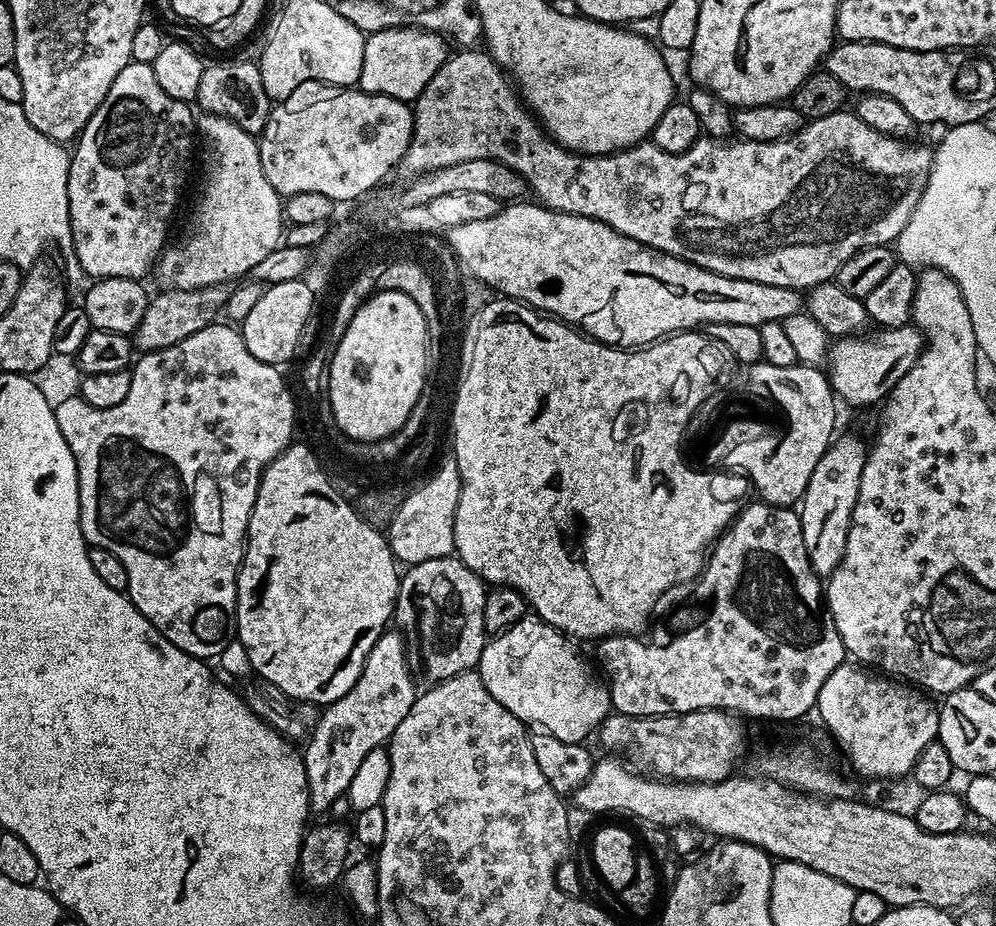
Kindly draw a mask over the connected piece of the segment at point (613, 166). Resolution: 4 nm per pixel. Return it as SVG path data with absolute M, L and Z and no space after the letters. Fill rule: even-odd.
M473 46L471 48L453 51L448 59L445 60L444 65L438 70L438 74L434 74L434 78L430 78L426 90L422 90L422 94L414 102L414 111L412 113L412 137L410 138L410 146L406 150L406 154L402 161L403 171L408 171L408 174L419 174L422 172L429 172L430 170L438 170L442 166L454 166L454 162L470 162L470 158L490 158L491 160L497 160L506 166L510 166L510 170L514 170L519 174L525 182L527 191L529 193L533 192L533 194L536 195L533 197L535 197L539 203L543 204L544 207L553 208L555 212L565 212L566 214L574 214L575 216L585 216L586 218L601 220L606 226L618 230L618 234L626 234L626 238L634 238L634 242L642 242L654 250L665 252L671 256L677 256L686 262L690 262L694 266L702 266L706 270L710 270L714 274L722 274L726 278L742 278L743 280L749 280L750 282L766 282L766 286L786 286L787 288L794 288L797 290L811 290L818 287L819 284L829 283L829 281L835 277L839 268L842 267L848 259L854 258L854 256L864 248L878 247L880 245L888 246L899 238L902 234L902 230L906 226L906 222L910 222L910 214L914 214L914 206L918 206L918 202L922 198L924 187L928 181L928 175L932 169L932 155L934 152L931 147L927 148L924 144L912 144L916 142L909 142L908 140L895 140L892 136L882 134L878 130L874 130L874 126L866 126L866 122L862 122L862 118L858 118L855 111L852 110L841 110L830 114L828 117L818 118L817 120L808 120L807 123L801 127L800 131L793 132L792 135L782 138L781 140L771 140L770 142L756 142L754 140L746 140L743 138L729 138L726 140L701 138L694 142L694 146L690 146L690 150L679 152L678 154L670 154L666 150L659 148L656 144L645 142L642 144L635 144L632 148L624 148L620 152L612 152L609 156L582 156L578 152L571 152L570 149L564 148L558 141L552 139L552 137L544 131L540 121L532 115L528 105L524 103L519 91L514 87L504 69L488 55L487 51L480 49L479 52L478 49L479 47Z

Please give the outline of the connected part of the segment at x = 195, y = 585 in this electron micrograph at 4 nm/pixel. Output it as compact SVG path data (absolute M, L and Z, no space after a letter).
M213 322L202 330L190 334L190 338L182 338L169 348L144 352L131 365L130 394L118 402L118 406L95 408L90 406L78 394L67 398L66 402L55 407L58 418L58 430L62 430L62 438L66 438L66 446L70 446L70 454L76 459L78 470L78 486L80 487L80 525L84 539L93 548L110 550L114 558L120 559L126 566L128 579L128 599L134 602L139 612L150 621L178 650L186 650L186 654L197 656L205 662L219 658L223 648L234 638L236 631L236 576L240 572L240 563L244 560L244 546L248 538L248 523L254 510L254 498L258 494L258 486L266 466L278 458L293 443L292 431L296 428L296 404L292 401L292 392L284 381L284 376L275 364L258 362L250 350L246 350L243 331L231 323Z

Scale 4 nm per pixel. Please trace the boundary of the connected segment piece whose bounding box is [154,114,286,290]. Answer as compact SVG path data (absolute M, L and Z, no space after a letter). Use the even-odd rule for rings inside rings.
M211 114L199 117L198 136L204 139L204 189L192 216L192 237L180 249L165 247L155 265L165 289L194 290L247 277L266 254L280 247L286 228L282 198L266 182L257 137Z

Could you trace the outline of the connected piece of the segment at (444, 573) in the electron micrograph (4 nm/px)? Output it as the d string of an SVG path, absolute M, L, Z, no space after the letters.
M455 555L430 558L430 562L413 564L401 575L394 624L410 645L415 659L416 656L420 659L425 674L430 678L429 681L439 682L446 678L454 678L458 674L473 671L477 667L486 641L482 618L485 595L484 581Z

